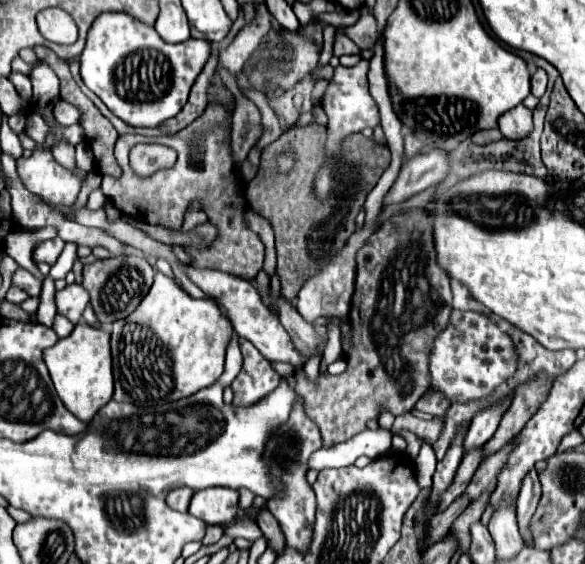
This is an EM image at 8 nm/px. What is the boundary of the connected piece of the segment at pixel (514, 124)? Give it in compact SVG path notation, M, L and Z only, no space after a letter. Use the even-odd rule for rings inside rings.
M524 104L504 112L498 120L498 130L508 140L522 140L532 132L532 110L528 110Z

